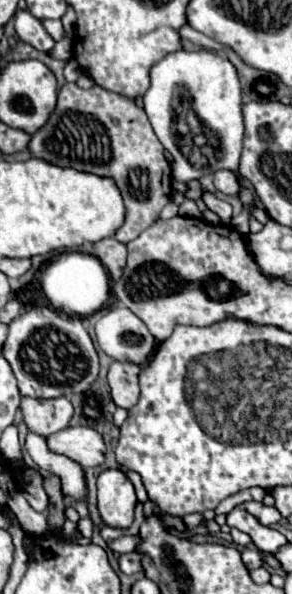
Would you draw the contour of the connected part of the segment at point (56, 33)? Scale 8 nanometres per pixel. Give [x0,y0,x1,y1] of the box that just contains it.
[41,20,63,42]

